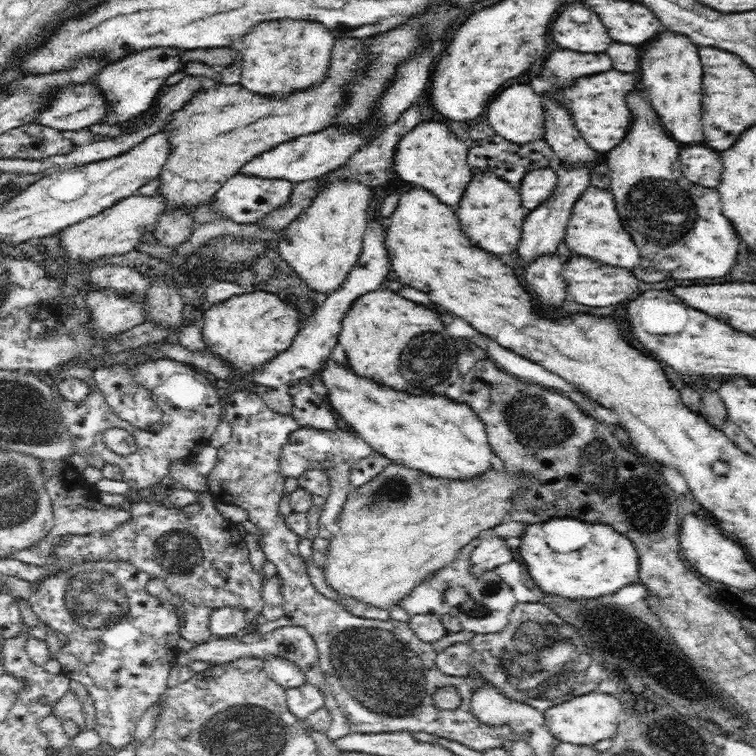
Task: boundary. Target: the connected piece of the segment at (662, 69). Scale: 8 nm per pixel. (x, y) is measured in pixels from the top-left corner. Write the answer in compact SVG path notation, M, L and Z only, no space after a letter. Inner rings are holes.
M662 34L642 54L642 84L650 94L650 102L656 108L664 128L678 142L702 142L700 106L702 106L702 66L696 54L696 46L682 36Z

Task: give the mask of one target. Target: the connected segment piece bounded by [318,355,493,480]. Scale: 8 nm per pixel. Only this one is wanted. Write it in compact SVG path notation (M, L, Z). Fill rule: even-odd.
M328 355L318 368L320 382L326 388L326 402L330 409L340 414L340 418L352 428L358 437L363 438L372 449L392 459L394 462L404 463L416 470L422 470L433 476L452 476L472 478L480 474L478 470L486 470L490 466L493 450L490 448L487 432L483 422L475 412L464 402L454 402L444 394L412 394L404 390L396 390L392 386L380 384L370 376L360 376L352 364L338 362Z

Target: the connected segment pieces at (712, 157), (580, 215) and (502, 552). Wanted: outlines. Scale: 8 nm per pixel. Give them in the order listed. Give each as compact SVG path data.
M692 146L680 150L680 162L684 176L694 184L714 188L722 180L722 162L720 156L704 146Z
M589 186L586 192L578 197L578 202L574 204L571 214L564 242L572 254L590 258L606 266L618 266L618 268L628 268L628 270L640 264L640 258L642 258L640 250L632 244L632 238L622 230L611 194L608 194L606 190Z
M487 532L480 537L481 542L475 545L472 552L472 570L481 573L483 570L494 569L504 562L514 560L514 550L500 534Z

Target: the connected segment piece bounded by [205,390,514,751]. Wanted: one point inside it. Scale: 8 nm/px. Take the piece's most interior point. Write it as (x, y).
(383, 678)

